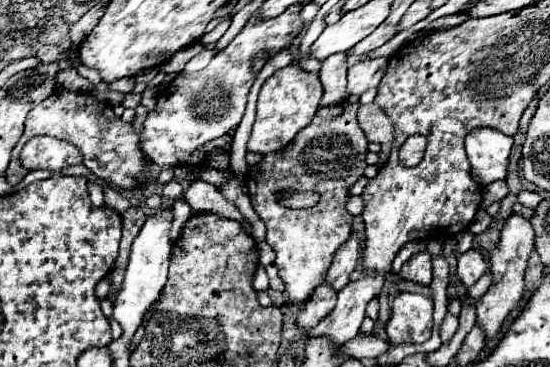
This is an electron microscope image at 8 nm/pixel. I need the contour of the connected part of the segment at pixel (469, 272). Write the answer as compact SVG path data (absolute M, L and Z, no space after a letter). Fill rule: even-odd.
M469 250L459 256L459 280L469 288L473 286L487 270L487 262L477 250Z

